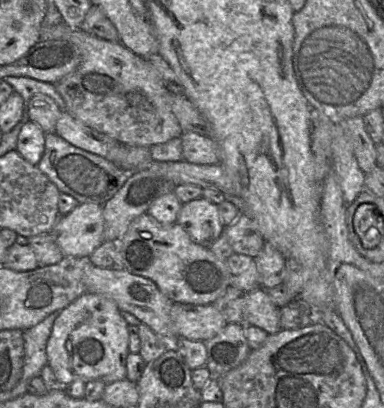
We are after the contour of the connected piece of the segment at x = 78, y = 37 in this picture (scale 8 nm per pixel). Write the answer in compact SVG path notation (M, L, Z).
M63 21L54 26L42 26L39 41L47 40L70 41L82 53L83 59L78 68L55 83L57 91L66 104L66 111L73 118L126 146L150 147L165 143L183 134L169 104L169 90L155 68L120 41L101 39L83 28L72 28Z

